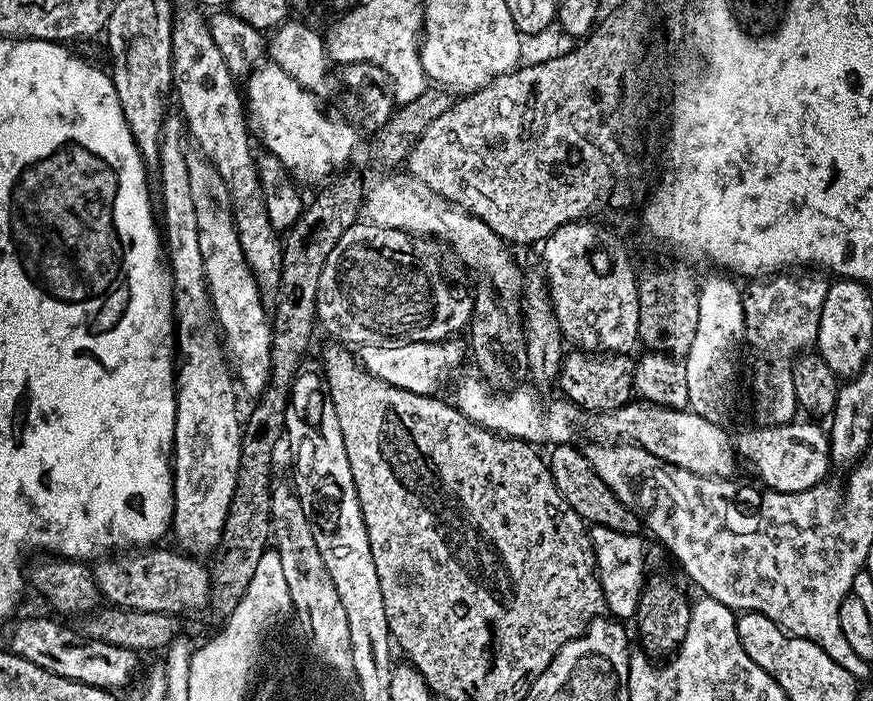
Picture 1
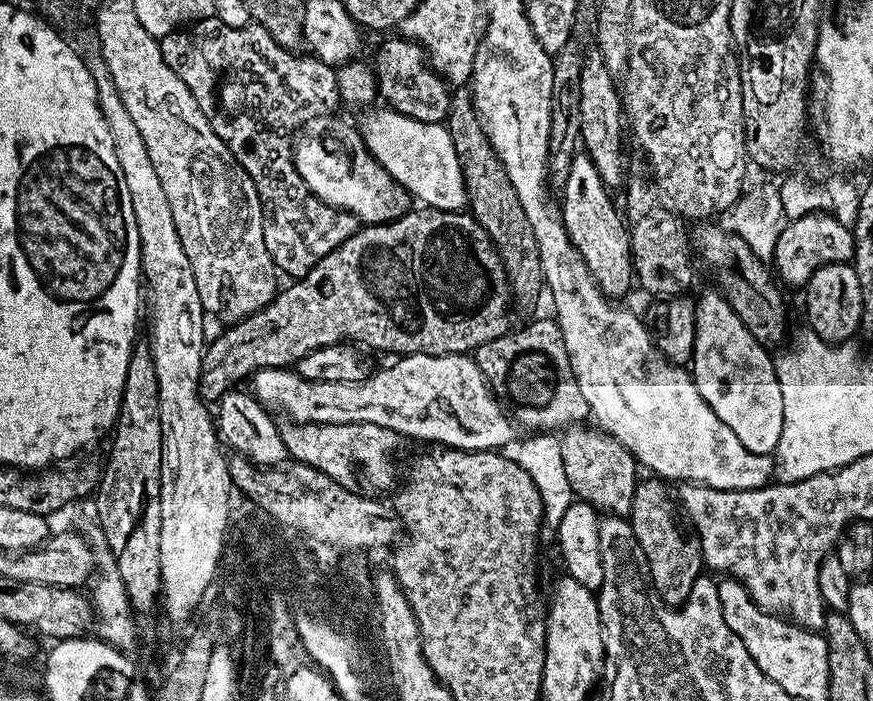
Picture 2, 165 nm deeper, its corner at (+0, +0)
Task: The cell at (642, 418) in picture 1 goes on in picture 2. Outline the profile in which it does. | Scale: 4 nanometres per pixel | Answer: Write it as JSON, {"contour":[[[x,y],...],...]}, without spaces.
{"contour":[[[414,352],[401,355],[397,360],[400,360],[397,364],[381,372],[373,371],[362,381],[312,381],[289,367],[259,368],[250,377],[250,392],[264,408],[277,408],[297,424],[373,424],[394,430],[401,438],[413,436],[416,440],[433,440],[433,445],[460,448],[464,452],[500,450],[514,439],[509,413],[500,409],[503,408],[501,401],[492,395],[487,378],[471,355],[431,356]]]}

